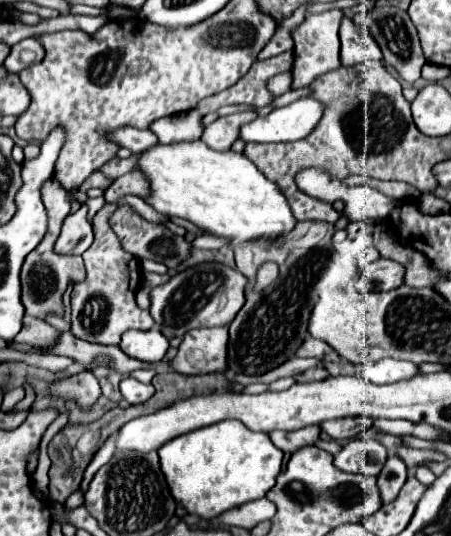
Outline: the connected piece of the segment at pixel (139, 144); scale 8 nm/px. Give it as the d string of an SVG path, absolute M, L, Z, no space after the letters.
M123 127L119 133L111 133L111 139L115 139L115 143L119 143L121 147L131 149L133 153L143 153L151 147L155 147L159 143L159 139L155 137L155 133L151 133L151 129L133 129L133 127Z

